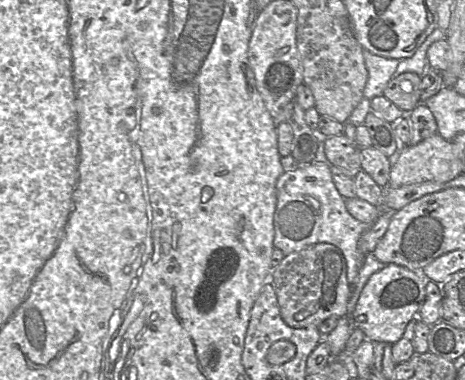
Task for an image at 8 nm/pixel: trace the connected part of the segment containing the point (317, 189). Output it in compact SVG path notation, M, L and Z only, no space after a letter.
M327 162L299 166L290 172L283 171L276 183L276 195L274 248L281 250L286 256L317 243L329 243L338 247L346 259L347 281L350 285L350 296L345 315L350 317L353 323L352 313L365 284L372 274L386 266L373 253L368 253L358 273L358 241L372 224L356 220L347 211L346 199L340 195L333 183L330 165Z

